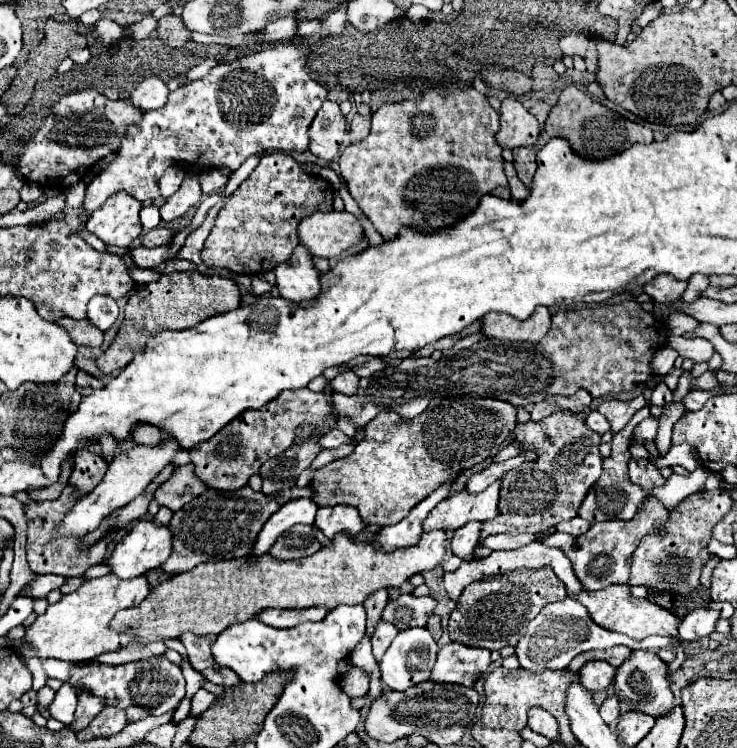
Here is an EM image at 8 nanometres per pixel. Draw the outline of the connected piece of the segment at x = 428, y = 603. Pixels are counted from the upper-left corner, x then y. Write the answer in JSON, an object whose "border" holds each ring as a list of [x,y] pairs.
{"border":[[[400,595],[390,601],[382,613],[382,619],[388,619],[396,625],[396,629],[410,627],[426,627],[430,615],[434,613],[436,601],[432,597],[416,597],[416,595]]]}

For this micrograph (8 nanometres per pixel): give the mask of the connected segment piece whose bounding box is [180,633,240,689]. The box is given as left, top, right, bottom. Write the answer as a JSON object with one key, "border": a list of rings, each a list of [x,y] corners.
{"border":[[[184,633],[180,637],[180,641],[184,643],[186,651],[188,651],[188,659],[190,665],[202,673],[208,681],[216,683],[216,685],[224,685],[226,689],[238,687],[240,679],[236,673],[232,673],[230,669],[222,669],[214,663],[212,653],[210,653],[210,645],[214,641],[214,635],[192,635],[192,633]]]}

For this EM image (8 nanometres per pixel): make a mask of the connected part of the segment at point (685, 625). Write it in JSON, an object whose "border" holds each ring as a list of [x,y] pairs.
{"border":[[[696,609],[696,611],[688,613],[678,627],[678,639],[694,641],[694,639],[710,637],[716,631],[718,617],[720,617],[720,613],[712,611],[712,609]]]}

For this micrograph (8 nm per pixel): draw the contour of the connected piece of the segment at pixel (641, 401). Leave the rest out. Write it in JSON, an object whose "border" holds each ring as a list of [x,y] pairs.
{"border":[[[642,395],[630,399],[630,401],[618,401],[618,399],[608,399],[608,401],[602,401],[598,405],[598,411],[602,415],[608,417],[610,425],[612,425],[612,433],[618,433],[626,427],[626,423],[632,419],[632,415],[642,409],[646,405],[646,399]]]}

